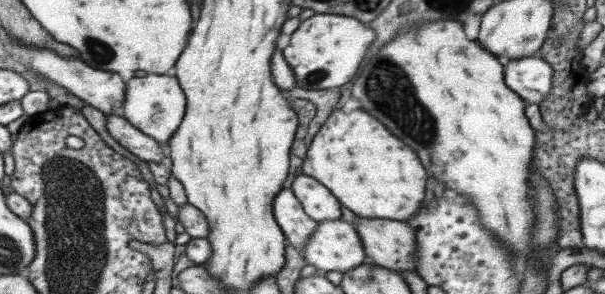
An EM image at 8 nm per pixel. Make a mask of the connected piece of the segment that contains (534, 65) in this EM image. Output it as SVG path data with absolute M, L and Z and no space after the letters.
M540 56L503 62L505 84L527 103L541 103L551 92L553 67Z

